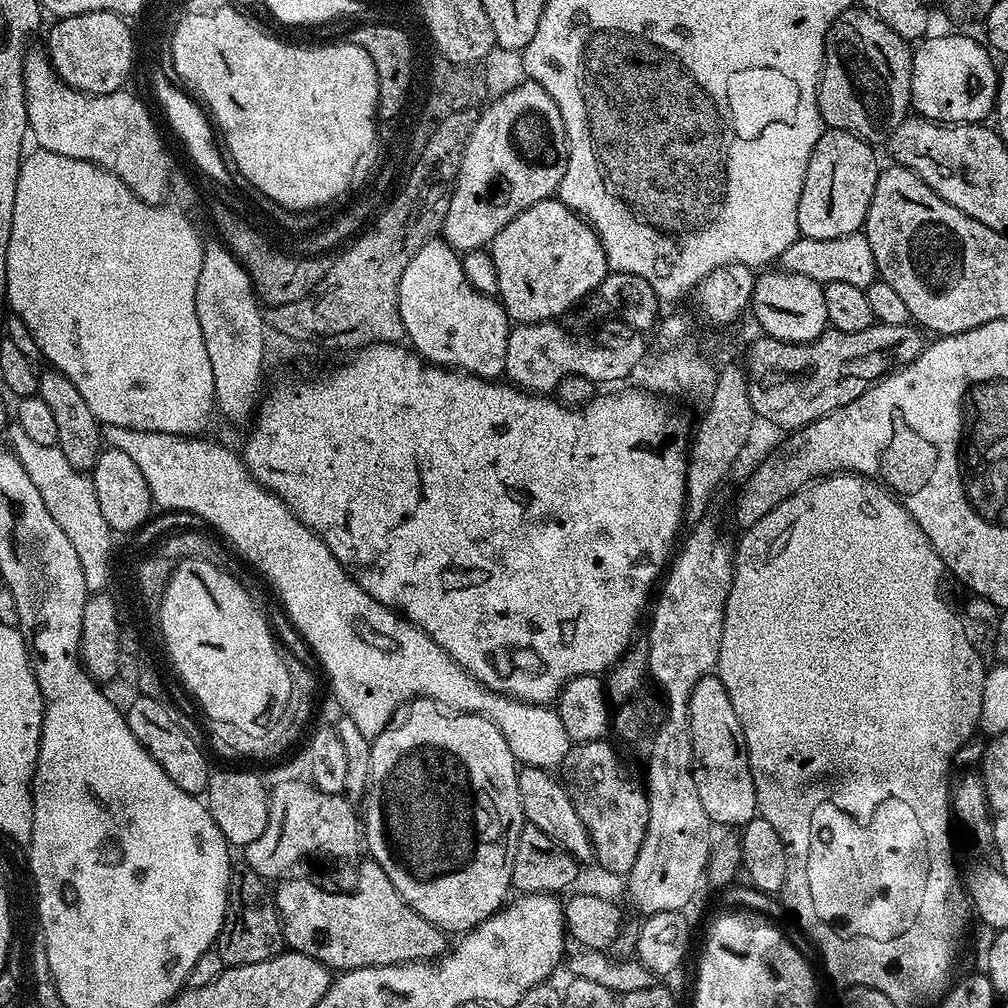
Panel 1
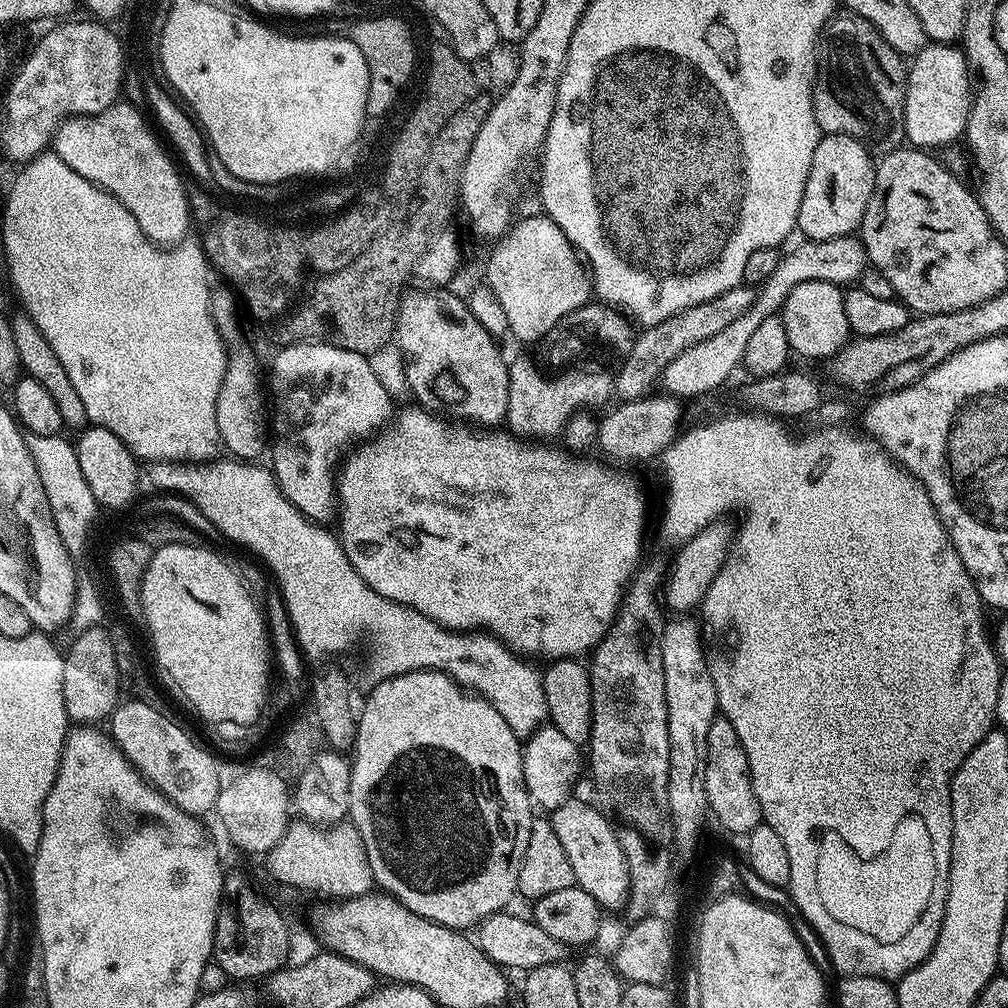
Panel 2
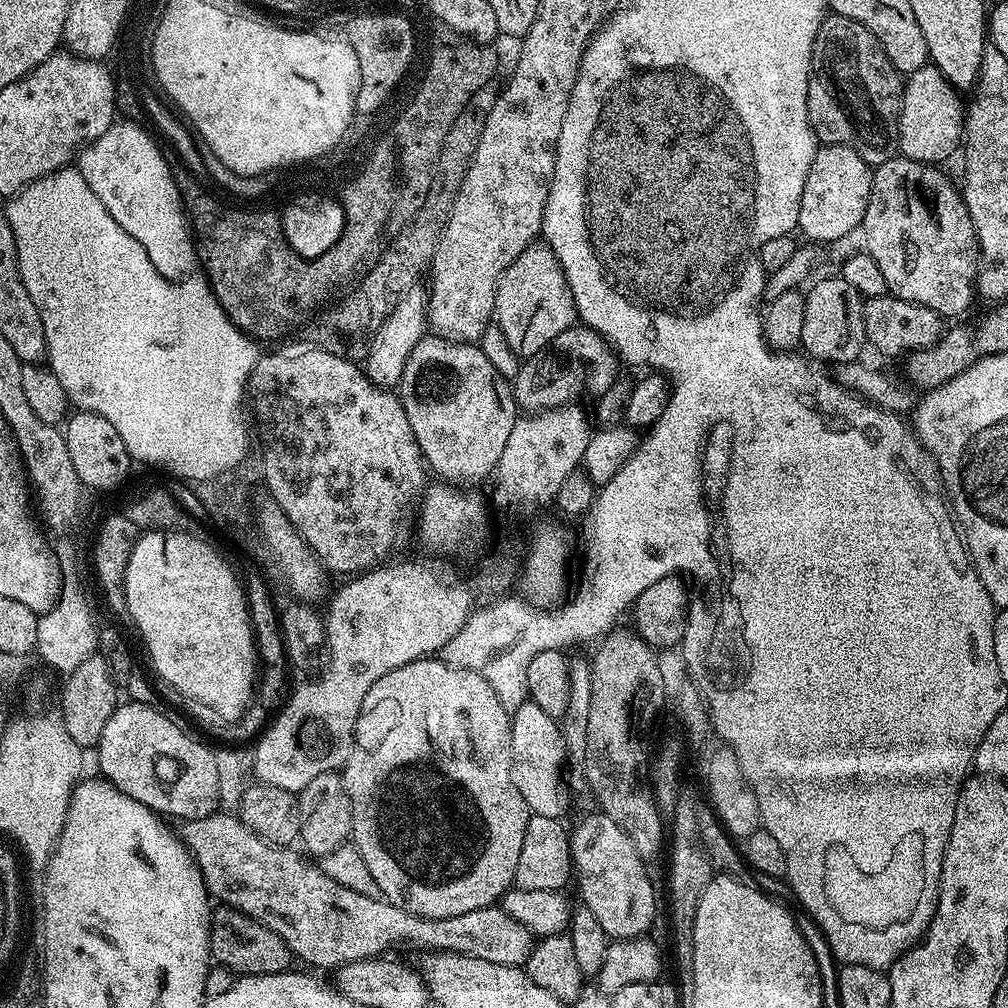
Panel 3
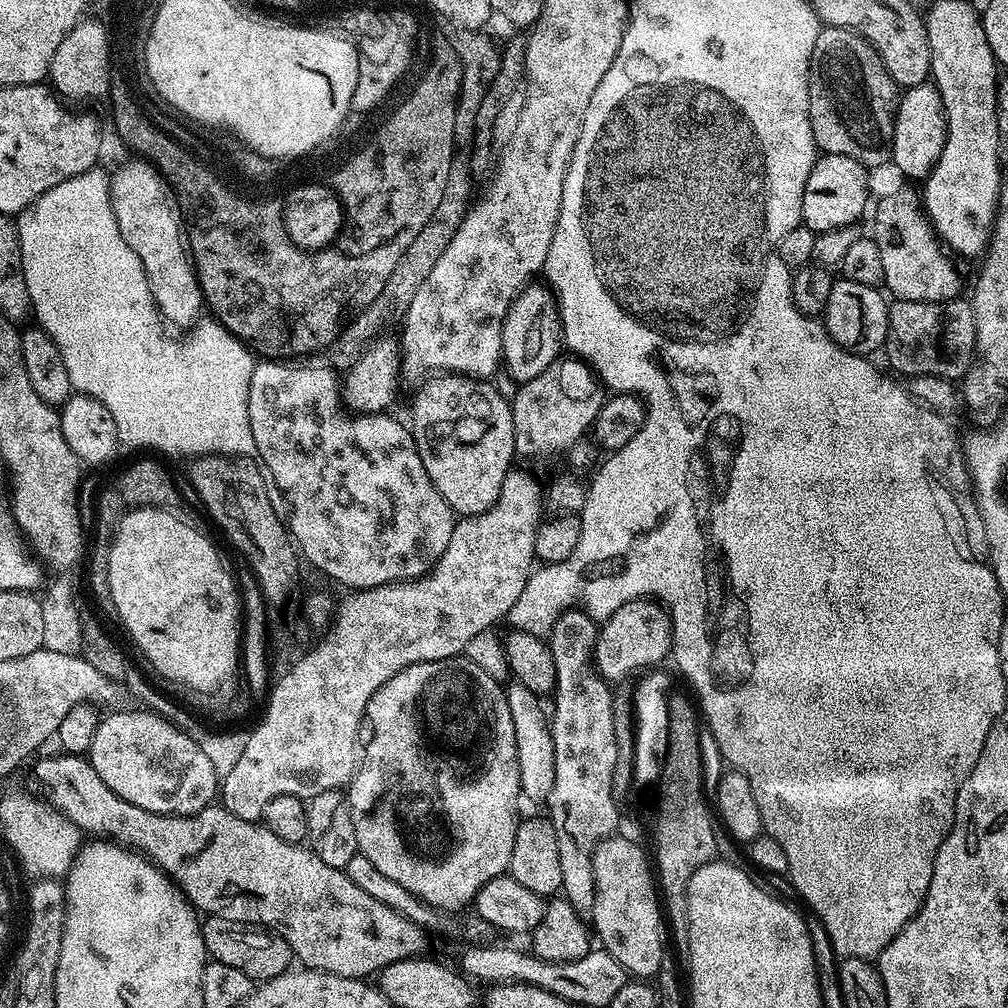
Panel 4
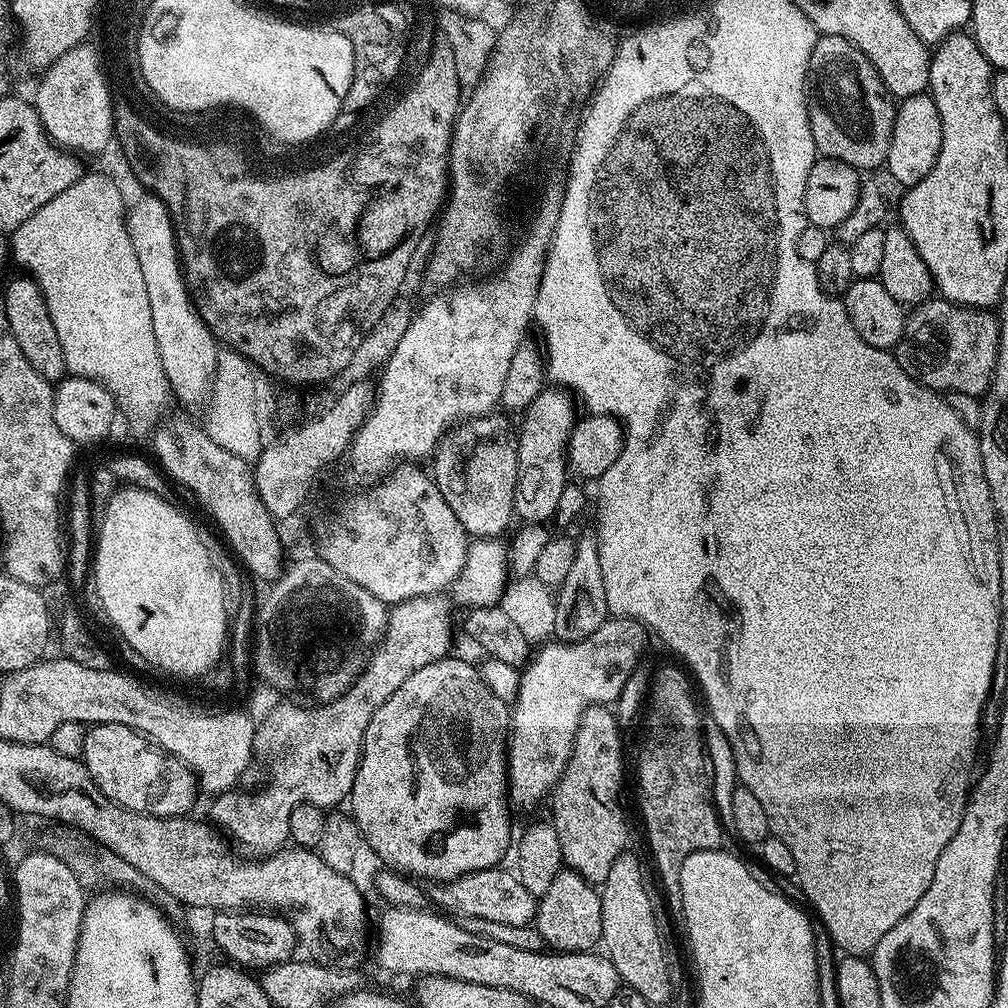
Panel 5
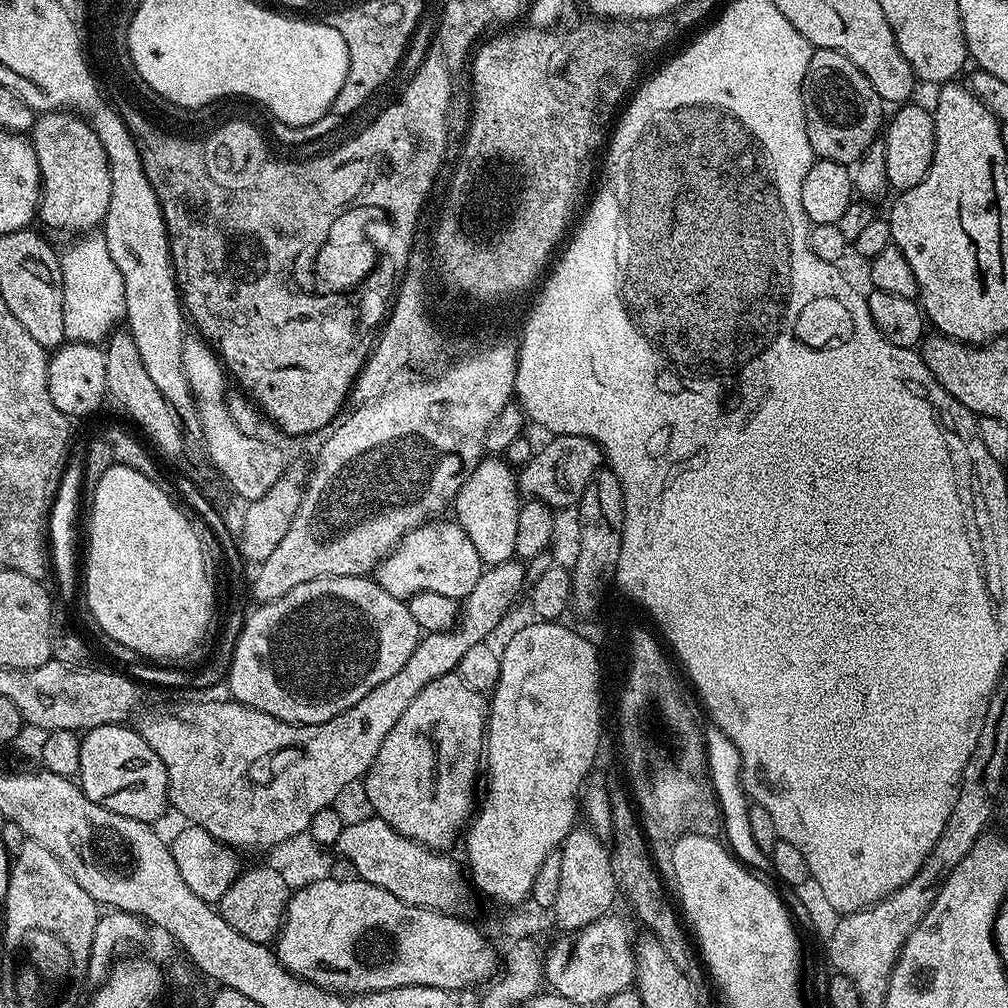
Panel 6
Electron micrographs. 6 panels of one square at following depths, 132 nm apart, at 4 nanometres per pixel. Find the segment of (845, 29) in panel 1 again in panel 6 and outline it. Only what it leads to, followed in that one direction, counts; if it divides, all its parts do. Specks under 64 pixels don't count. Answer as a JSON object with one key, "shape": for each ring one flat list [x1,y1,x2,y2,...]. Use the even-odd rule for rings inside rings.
{"shape":[[825,48,813,51,804,79,804,117,813,157,849,166,855,165,862,159,870,144,881,135,886,124,884,111,884,99,878,94,878,90,874,90,874,86,870,86,870,78,866,78,866,74,862,74,862,70,858,70,858,66,854,66,854,62,846,58,846,54,838,54,838,50]]}

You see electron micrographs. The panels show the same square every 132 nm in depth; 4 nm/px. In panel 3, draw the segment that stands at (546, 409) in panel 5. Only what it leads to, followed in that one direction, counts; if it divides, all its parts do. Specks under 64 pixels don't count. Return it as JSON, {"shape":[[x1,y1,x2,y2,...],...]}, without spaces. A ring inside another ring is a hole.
{"shape":[[577,322,571,328,562,330,562,334,558,334,554,348,555,351,560,351,560,356,564,360,557,362,556,377,553,380,544,380,540,385,536,385,536,375,540,372,539,366,536,365,537,361,528,358,521,363,512,384,512,395,525,413,545,412,547,408,560,408,563,404,571,404,577,399,576,395,579,392,593,392,593,397,600,397,621,375,619,372,622,364,612,345,602,334,586,327,585,324]]}

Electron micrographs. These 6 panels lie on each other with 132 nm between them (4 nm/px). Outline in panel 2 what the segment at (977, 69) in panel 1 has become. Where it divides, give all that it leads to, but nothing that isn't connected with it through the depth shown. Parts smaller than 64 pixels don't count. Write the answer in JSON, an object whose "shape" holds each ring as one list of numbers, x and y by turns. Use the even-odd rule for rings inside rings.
{"shape":[[929,42,924,49,911,57,908,68,908,85,904,95,904,134,909,145,921,150,936,150,943,144,952,144,964,136,972,105,974,80,968,71,963,51,952,42]]}

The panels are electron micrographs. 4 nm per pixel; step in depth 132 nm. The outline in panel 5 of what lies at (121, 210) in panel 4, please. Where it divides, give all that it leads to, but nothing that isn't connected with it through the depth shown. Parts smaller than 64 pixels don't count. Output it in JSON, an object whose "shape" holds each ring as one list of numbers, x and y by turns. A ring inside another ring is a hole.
{"shape":[[144,194,133,204,131,201,126,225,134,254,138,254,138,266,142,266,142,278,146,281,146,298,150,298,150,318,164,377,168,379,171,395,192,408,207,401,214,387,218,341,192,302,180,262,180,249,176,246,176,231,164,203,151,194]]}

